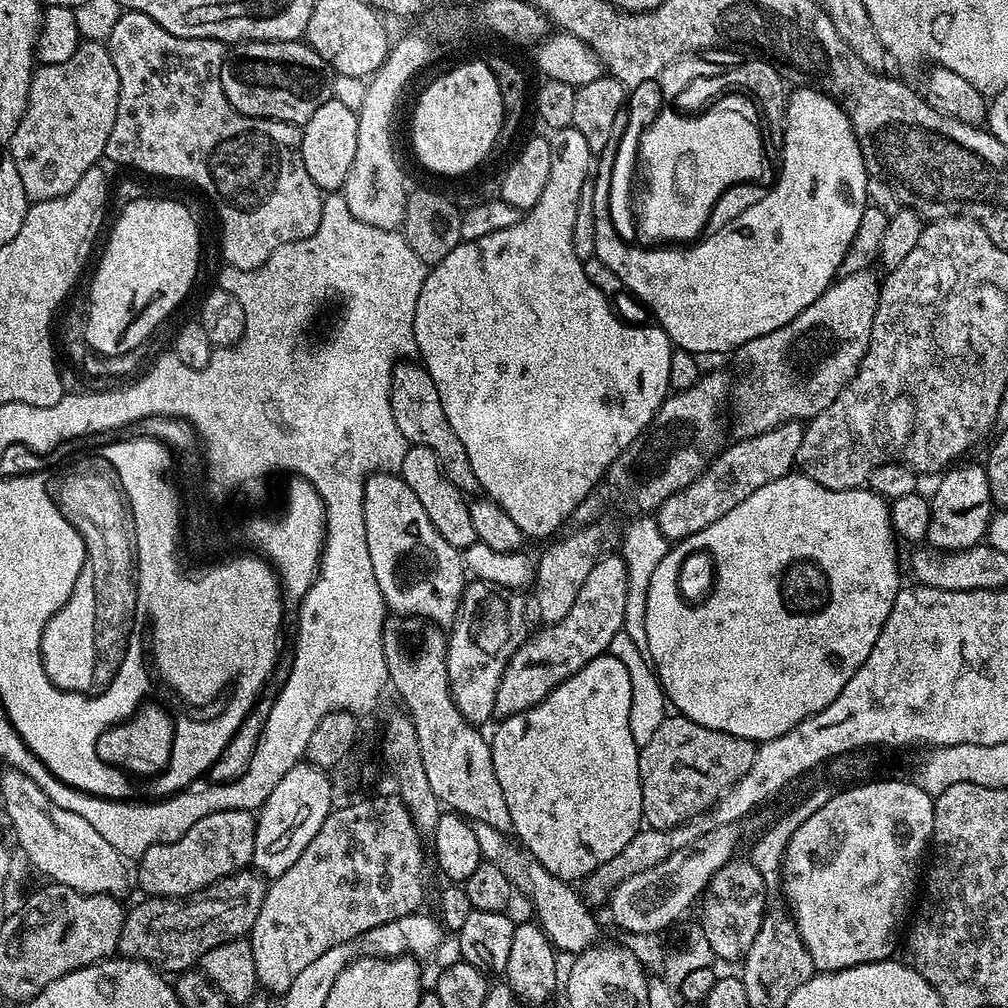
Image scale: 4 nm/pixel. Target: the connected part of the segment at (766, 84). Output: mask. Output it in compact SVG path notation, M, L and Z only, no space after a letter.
M753 60L748 64L741 63L725 70L721 75L714 77L696 78L690 85L684 88L674 99L675 105L684 112L698 112L706 107L712 100L716 99L728 88L738 86L740 88L756 89L760 91L762 98L762 112L764 114L764 124L762 120L761 136L764 142L765 151L779 151L784 144L784 121L787 119L786 91L779 72L768 60Z

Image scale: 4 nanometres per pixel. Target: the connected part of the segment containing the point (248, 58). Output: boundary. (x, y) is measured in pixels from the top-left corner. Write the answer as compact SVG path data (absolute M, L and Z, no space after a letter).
M249 40L227 49L220 71L226 98L244 116L281 120L303 126L330 99L333 99L333 73L307 43L295 40Z

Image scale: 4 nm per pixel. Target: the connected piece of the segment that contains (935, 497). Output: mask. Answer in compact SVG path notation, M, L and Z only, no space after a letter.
M963 464L955 470L945 471L939 477L941 480L936 493L930 496L932 512L926 540L941 553L958 552L979 545L985 539L994 517L987 471L981 465L979 468L976 464Z

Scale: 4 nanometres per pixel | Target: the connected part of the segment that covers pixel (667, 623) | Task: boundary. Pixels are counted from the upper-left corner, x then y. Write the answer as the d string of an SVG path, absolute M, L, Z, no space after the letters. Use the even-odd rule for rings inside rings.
M789 474L774 482L766 482L762 490L754 490L750 498L738 502L734 510L718 518L718 522L706 526L706 530L697 533L696 543L712 548L712 552L716 552L716 564L720 564L720 588L716 588L716 594L712 596L709 604L704 604L704 608L695 608L695 610L680 604L676 594L679 580L676 570L679 549L674 546L669 547L662 562L658 563L658 568L650 579L649 594L646 599L646 638L648 639L646 655L652 667L656 669L656 676L664 688L667 703L671 707L673 704L676 707L673 709L679 715L698 722L699 726L706 726L710 730L722 730L726 734L734 734L738 738L746 738L753 742L773 740L786 734L786 730L818 714L826 706L830 706L830 702L834 702L838 694L842 694L846 682L850 682L850 678L854 678L854 674L862 666L860 660L866 662L864 648L874 650L872 636L878 636L876 628L882 630L883 624L880 620L886 622L894 606L894 598L900 593L902 587L900 568L896 565L896 544L892 541L894 531L889 501L868 486L834 490L820 485L808 474L796 475ZM836 632L840 632L840 648L860 648L860 652L848 652L848 656L840 652L840 656L836 656L836 644L832 644L832 640L836 640Z

